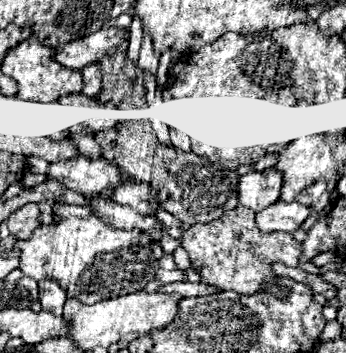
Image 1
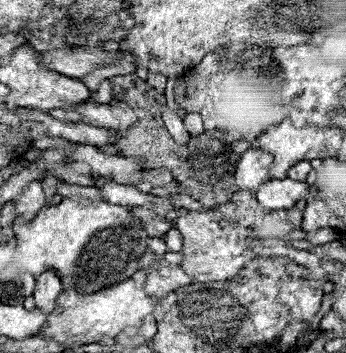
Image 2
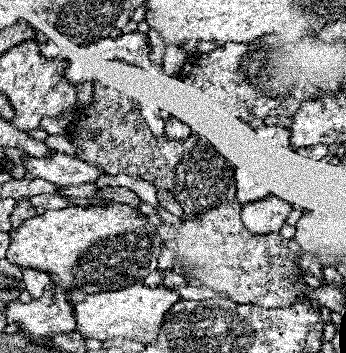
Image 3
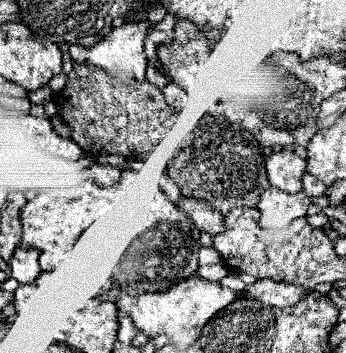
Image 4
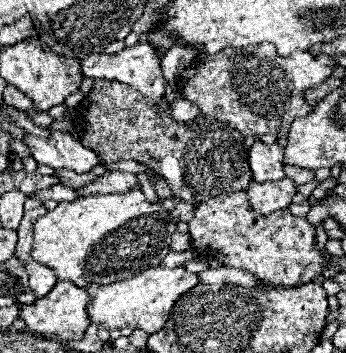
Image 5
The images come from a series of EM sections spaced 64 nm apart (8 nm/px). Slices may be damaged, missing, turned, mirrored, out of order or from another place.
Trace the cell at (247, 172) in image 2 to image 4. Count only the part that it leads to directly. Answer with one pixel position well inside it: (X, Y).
(285, 168)

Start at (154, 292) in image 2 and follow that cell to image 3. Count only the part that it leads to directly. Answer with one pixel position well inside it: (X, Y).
(200, 294)

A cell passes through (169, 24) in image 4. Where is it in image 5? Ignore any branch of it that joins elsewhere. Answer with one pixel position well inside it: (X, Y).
(180, 57)

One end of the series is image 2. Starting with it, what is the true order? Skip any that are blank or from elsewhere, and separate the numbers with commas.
2, 1, 3, 5, 4

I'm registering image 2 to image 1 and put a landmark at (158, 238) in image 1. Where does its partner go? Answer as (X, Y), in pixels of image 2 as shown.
(151, 215)

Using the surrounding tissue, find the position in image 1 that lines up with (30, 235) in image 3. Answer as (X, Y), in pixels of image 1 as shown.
(47, 245)

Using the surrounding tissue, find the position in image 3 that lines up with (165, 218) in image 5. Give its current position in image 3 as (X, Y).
(157, 232)

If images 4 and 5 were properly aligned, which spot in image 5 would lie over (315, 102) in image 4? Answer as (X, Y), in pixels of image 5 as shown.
(296, 89)

